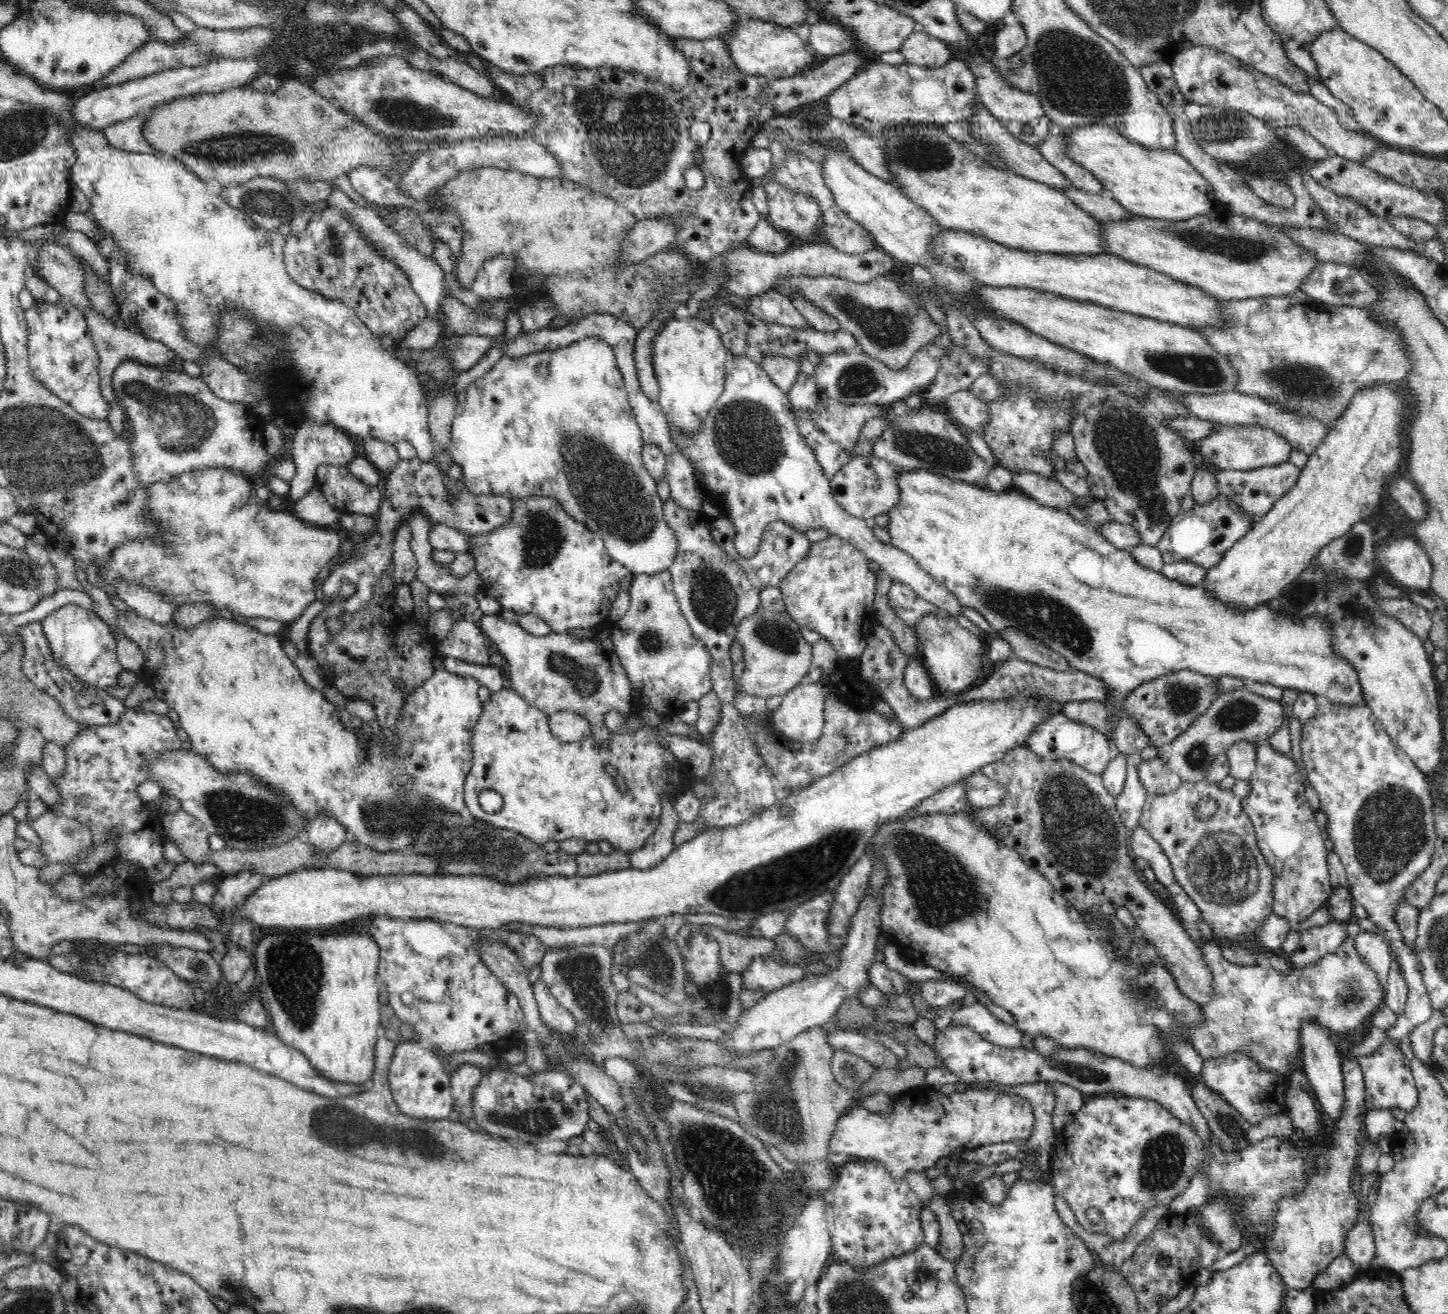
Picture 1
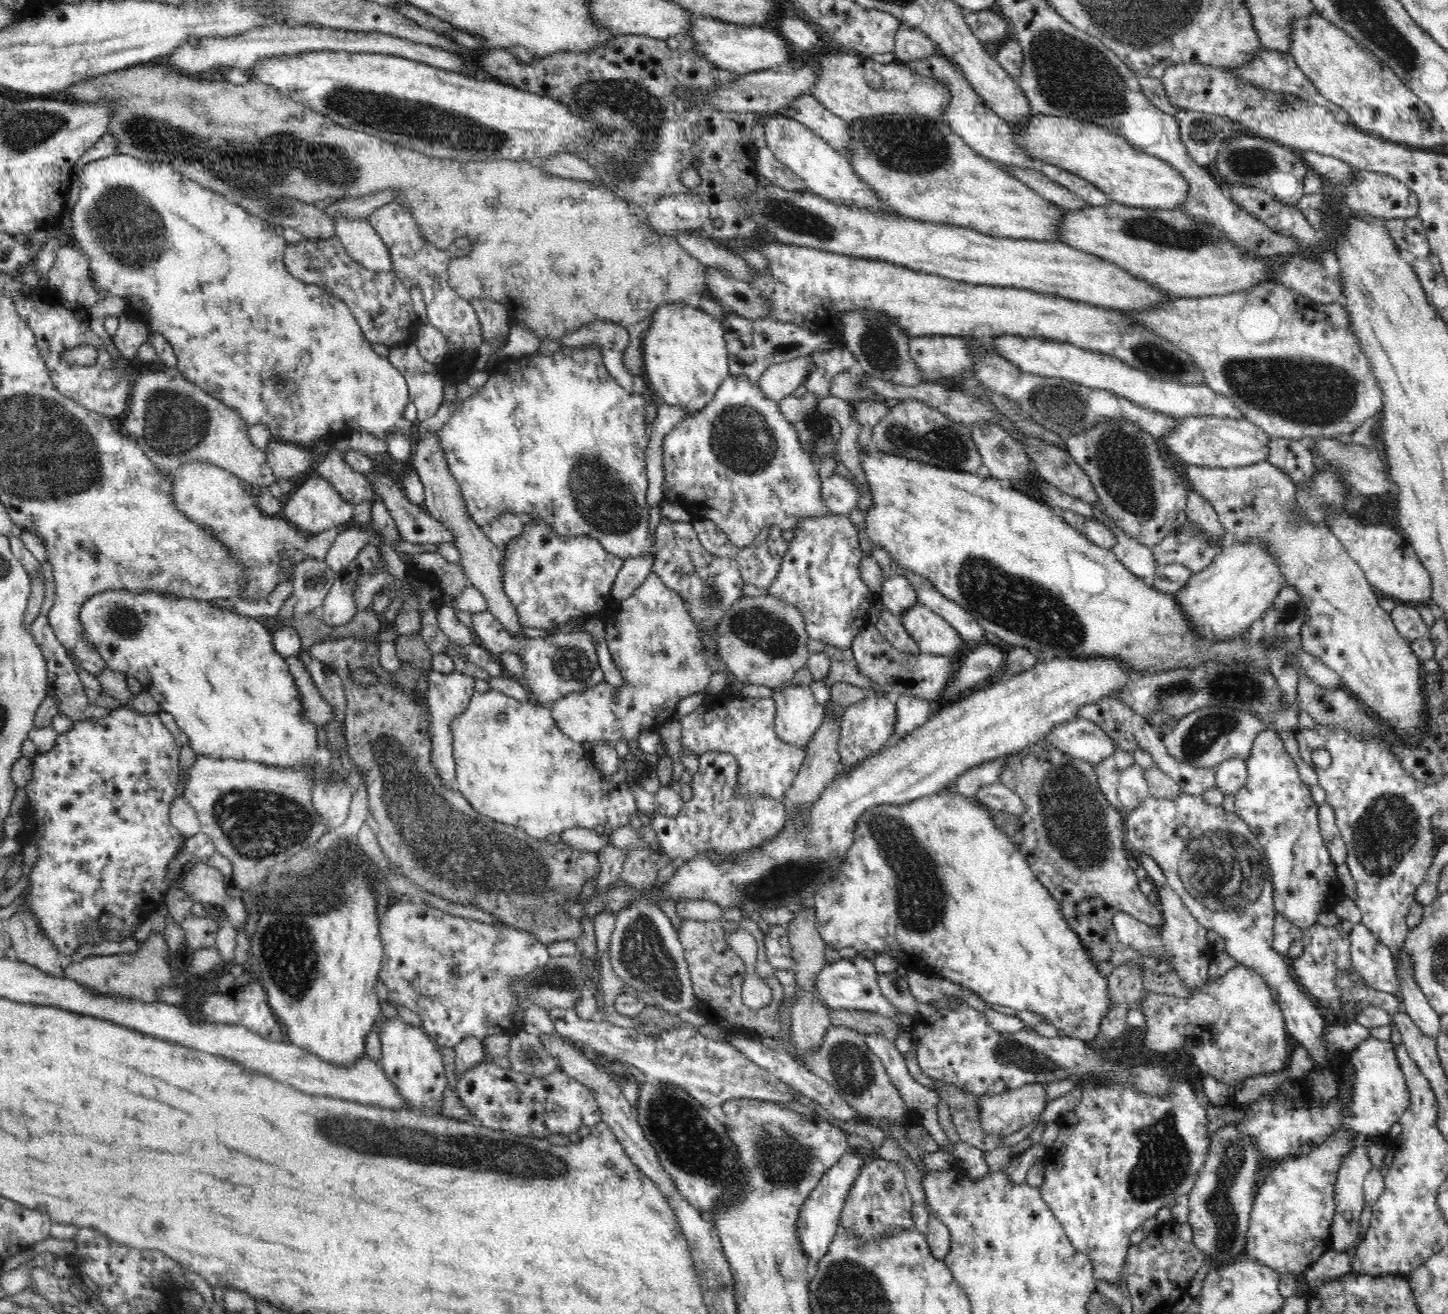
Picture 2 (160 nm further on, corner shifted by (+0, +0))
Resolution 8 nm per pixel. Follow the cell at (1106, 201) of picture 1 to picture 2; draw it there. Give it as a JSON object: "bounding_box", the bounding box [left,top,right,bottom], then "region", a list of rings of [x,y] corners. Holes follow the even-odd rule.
{"bounding_box":[997,164,1090,209],"region":[[[997,164],[998,168],[1005,170],[1014,178],[1021,180],[1042,199],[1052,202],[1062,209],[1083,209],[1090,207],[1086,201],[1064,188],[1061,184],[1050,180],[1041,170],[1026,169],[1014,165]]]}

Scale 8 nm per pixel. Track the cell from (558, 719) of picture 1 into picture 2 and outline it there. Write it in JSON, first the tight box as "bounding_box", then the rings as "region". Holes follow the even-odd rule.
{"bounding_box":[551,572,712,743],"region":[[[652,572],[626,600],[622,600],[615,608],[612,616],[604,620],[606,642],[613,660],[627,685],[619,689],[614,686],[598,685],[582,692],[564,695],[551,708],[551,713],[560,731],[577,743],[600,742],[607,740],[615,743],[617,740],[632,740],[640,732],[657,729],[667,720],[675,717],[676,705],[679,700],[690,694],[705,691],[710,683],[712,669],[708,665],[705,646],[700,640],[698,627],[694,624],[688,608],[684,606],[682,597],[668,588],[668,585]]]}

